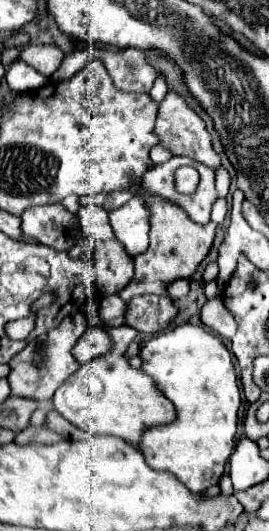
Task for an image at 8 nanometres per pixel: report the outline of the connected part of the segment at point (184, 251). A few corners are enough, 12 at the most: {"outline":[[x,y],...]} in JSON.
{"outline":[[149,198],[151,244],[117,296],[165,294],[193,276],[215,238],[171,202]]}

